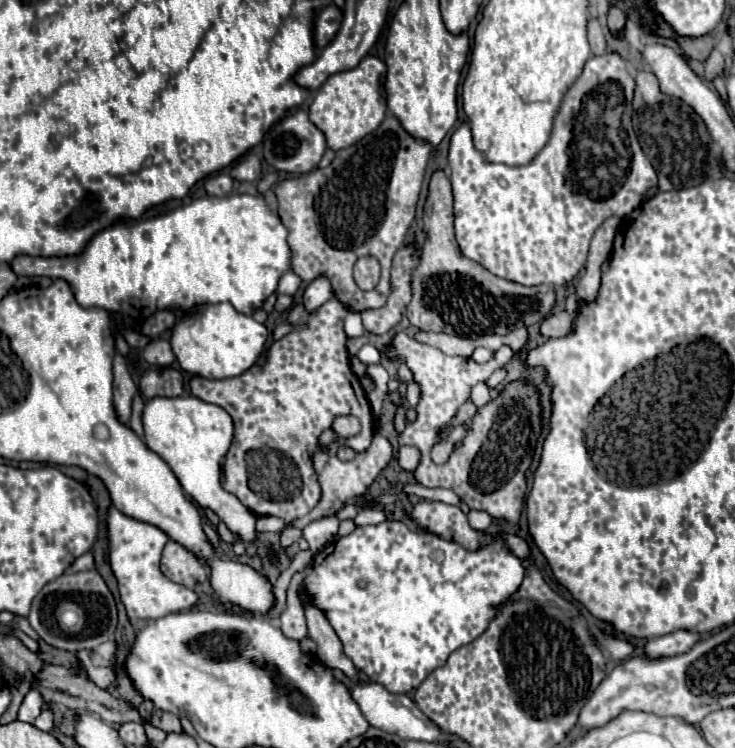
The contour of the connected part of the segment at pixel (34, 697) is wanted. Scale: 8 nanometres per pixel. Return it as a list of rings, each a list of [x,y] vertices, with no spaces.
[[[30,690],[20,706],[20,712],[18,712],[18,720],[20,722],[28,722],[32,724],[34,718],[42,712],[42,696],[36,692],[36,690]]]

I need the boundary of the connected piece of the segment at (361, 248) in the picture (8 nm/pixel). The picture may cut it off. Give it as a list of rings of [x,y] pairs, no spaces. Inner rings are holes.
[[[386,116],[384,122],[368,134],[358,144],[338,150],[336,158],[328,168],[316,168],[308,174],[302,174],[298,178],[282,180],[274,186],[274,194],[278,198],[278,214],[284,222],[284,226],[290,230],[288,244],[294,252],[292,258],[292,270],[306,282],[314,282],[320,276],[326,276],[332,284],[334,296],[350,310],[350,312],[364,312],[372,308],[382,308],[386,304],[386,298],[390,294],[390,266],[394,252],[404,244],[406,232],[414,220],[416,214],[416,202],[420,196],[424,170],[430,158],[430,146],[414,140],[410,134],[406,134],[400,126],[400,122],[394,116]],[[360,256],[374,256],[378,258],[382,266],[380,284],[370,290],[362,292],[354,278],[352,268],[356,258]]]

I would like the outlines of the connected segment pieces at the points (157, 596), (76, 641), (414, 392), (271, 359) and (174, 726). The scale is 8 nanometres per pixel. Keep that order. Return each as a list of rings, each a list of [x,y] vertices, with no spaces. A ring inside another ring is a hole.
[[[114,506],[108,512],[108,522],[112,524],[112,570],[118,580],[120,598],[126,606],[130,620],[156,620],[170,612],[190,610],[198,602],[198,594],[186,586],[170,582],[160,572],[160,554],[170,540],[160,528],[152,528],[146,522],[138,522]]]
[[[92,568],[92,570],[86,570],[86,572],[64,572],[56,580],[48,582],[40,590],[40,594],[34,598],[28,620],[30,620],[30,626],[40,634],[40,638],[44,642],[48,642],[50,646],[56,646],[56,648],[76,652],[76,650],[82,650],[82,648],[94,650],[102,642],[108,642],[114,636],[116,624],[118,624],[118,610],[116,610],[114,596],[108,590],[104,578],[98,574],[96,568]],[[68,608],[84,614],[82,616],[82,628],[74,634],[64,632],[58,624],[60,614]]]
[[[413,380],[408,381],[406,385],[406,399],[410,407],[413,408],[416,407],[416,405],[419,402],[419,398],[420,398],[419,385]]]
[[[330,298],[328,304],[314,314],[308,314],[302,304],[296,304],[288,314],[288,322],[294,326],[294,330],[268,348],[266,362],[262,366],[256,364],[242,376],[226,380],[206,380],[200,376],[190,380],[190,390],[194,396],[224,408],[234,420],[234,440],[224,460],[224,490],[234,494],[256,516],[278,516],[290,524],[318,504],[322,494],[312,456],[318,452],[320,434],[332,428],[338,416],[354,414],[362,422],[360,434],[352,438],[354,452],[362,452],[370,446],[374,434],[374,416],[364,390],[358,394],[352,386],[352,380],[358,378],[350,366],[350,354],[346,350],[346,312],[348,310],[336,298]]]
[[[154,710],[152,716],[150,716],[150,724],[164,730],[164,732],[184,732],[182,724],[180,724],[180,718],[170,714],[170,712],[160,712],[160,710]]]

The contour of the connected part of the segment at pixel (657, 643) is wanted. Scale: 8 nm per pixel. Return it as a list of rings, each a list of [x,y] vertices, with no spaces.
[[[676,630],[672,634],[654,638],[646,644],[646,656],[662,658],[662,656],[676,656],[688,652],[702,636],[692,630]]]

